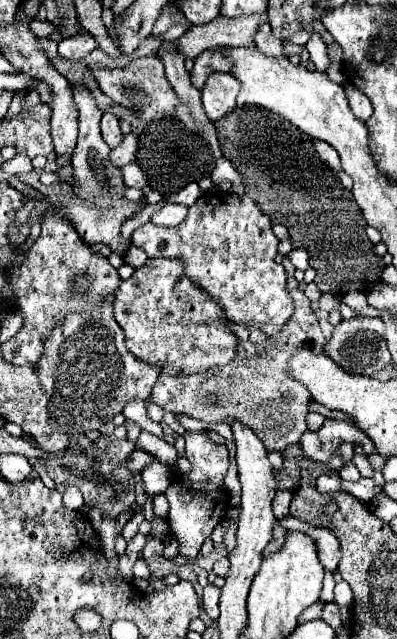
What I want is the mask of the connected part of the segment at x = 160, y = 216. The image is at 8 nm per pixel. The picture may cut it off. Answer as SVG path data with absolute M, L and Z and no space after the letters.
M164 204L160 210L156 210L152 216L150 216L150 222L152 224L158 224L158 226L178 226L188 214L188 208L186 206L180 206L180 204Z

